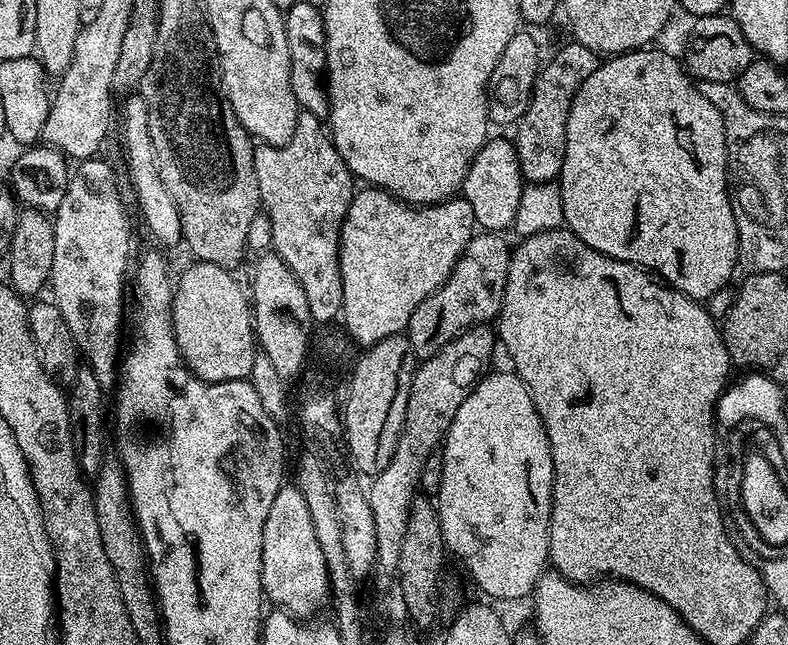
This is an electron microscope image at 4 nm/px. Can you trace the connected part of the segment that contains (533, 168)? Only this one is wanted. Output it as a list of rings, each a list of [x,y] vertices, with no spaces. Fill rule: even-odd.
[[[569,42],[565,48],[558,49],[549,60],[547,57],[546,63],[537,72],[530,102],[514,128],[520,173],[527,183],[550,184],[559,177],[562,162],[566,158],[566,122],[570,106],[582,82],[586,82],[586,78],[594,74],[597,63],[597,53],[581,44]]]

